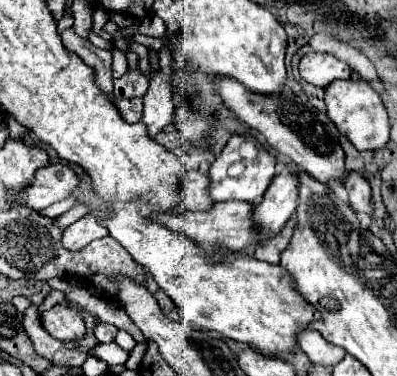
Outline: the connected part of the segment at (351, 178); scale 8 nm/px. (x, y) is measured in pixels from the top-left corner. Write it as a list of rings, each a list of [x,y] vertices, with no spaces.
[[[352,171],[352,173],[348,173],[344,185],[348,189],[352,209],[358,211],[358,213],[370,215],[370,185],[368,185],[366,177],[356,173],[356,171]]]

